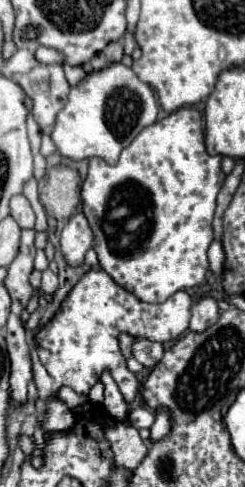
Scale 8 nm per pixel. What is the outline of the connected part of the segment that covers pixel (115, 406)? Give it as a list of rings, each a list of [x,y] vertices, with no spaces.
[[[105,370],[105,372],[101,374],[101,382],[105,384],[103,401],[104,408],[116,420],[124,420],[126,414],[128,414],[128,407],[123,400],[122,394],[119,392],[118,387],[115,386],[115,380],[111,378],[109,370]]]

